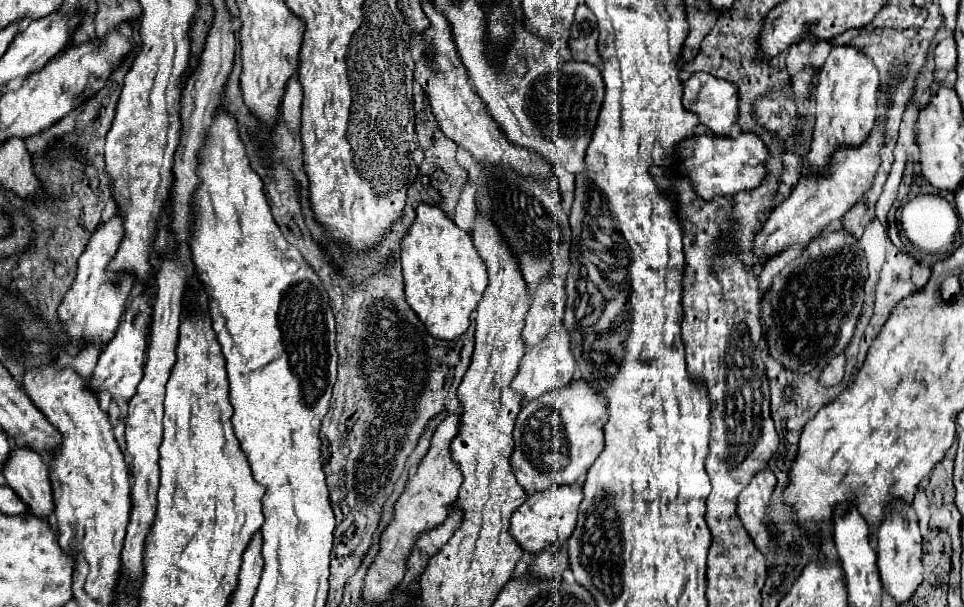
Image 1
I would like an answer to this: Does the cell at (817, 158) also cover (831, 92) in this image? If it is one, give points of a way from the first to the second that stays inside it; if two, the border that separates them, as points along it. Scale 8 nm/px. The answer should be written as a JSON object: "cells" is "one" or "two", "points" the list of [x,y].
{"cells":"one","points":[[825,124]]}

